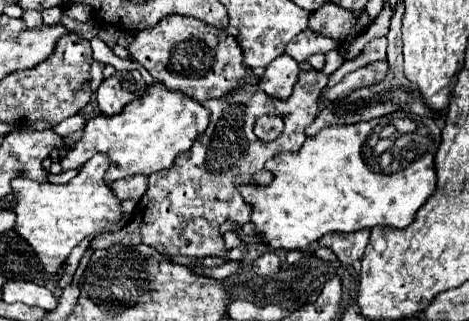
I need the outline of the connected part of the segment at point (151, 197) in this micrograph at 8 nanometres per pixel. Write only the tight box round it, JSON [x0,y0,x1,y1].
[90,71,328,257]

